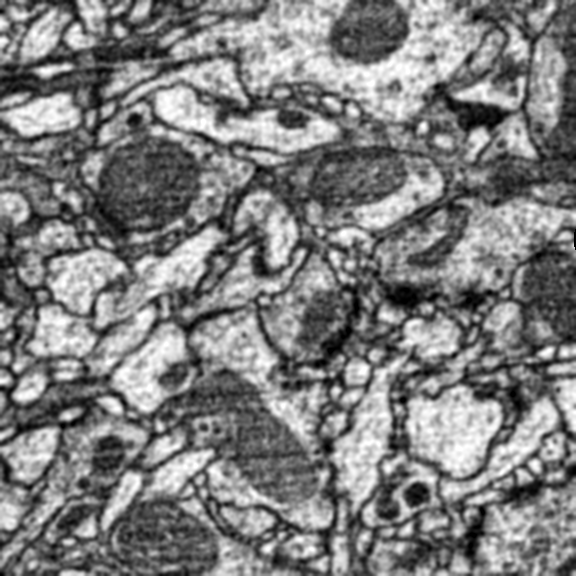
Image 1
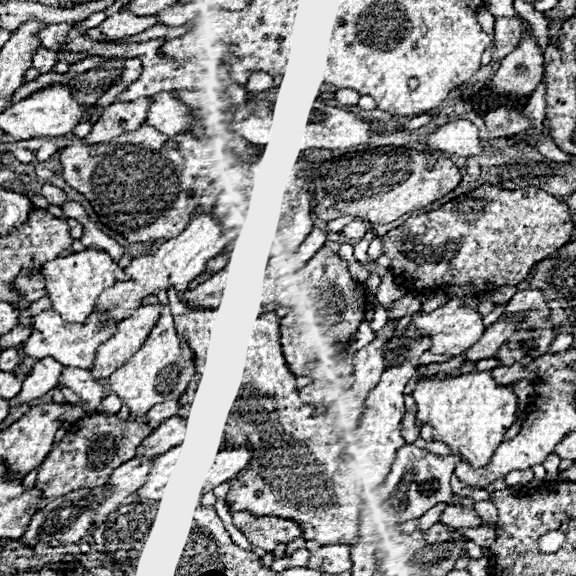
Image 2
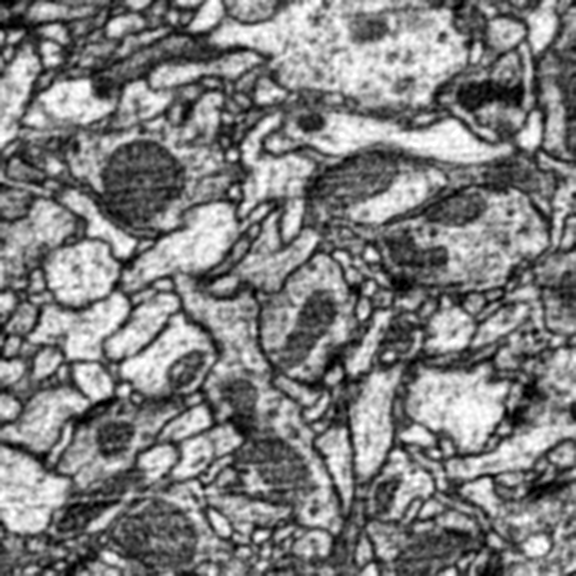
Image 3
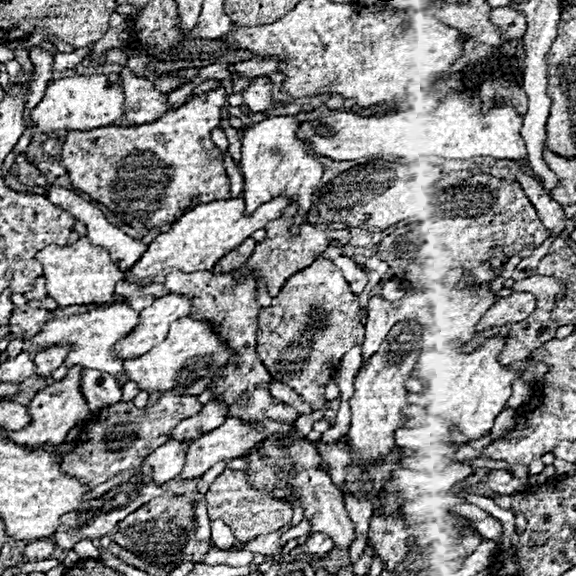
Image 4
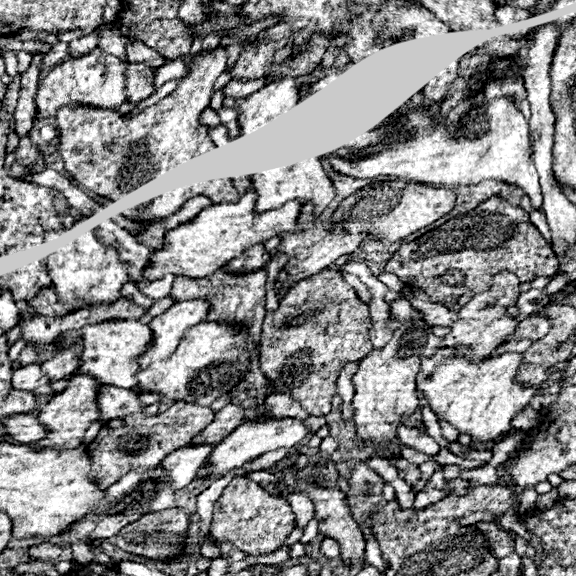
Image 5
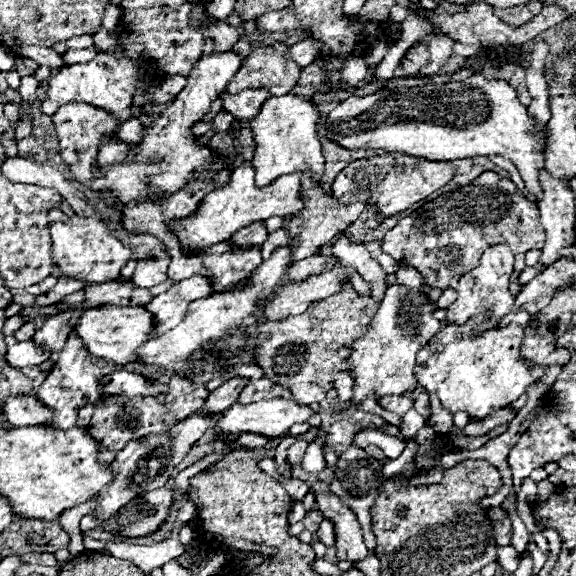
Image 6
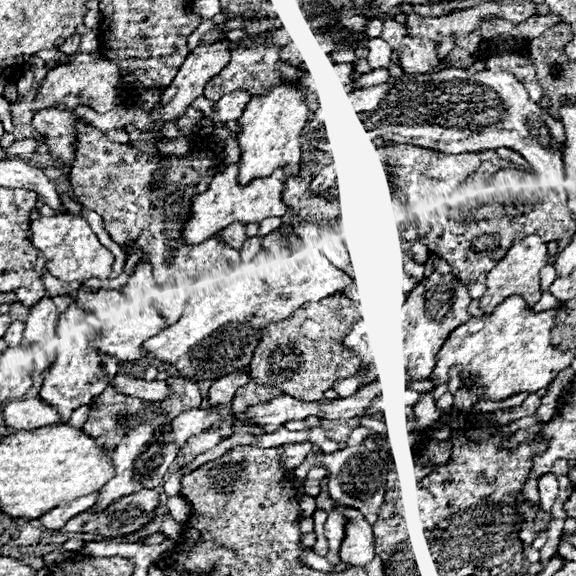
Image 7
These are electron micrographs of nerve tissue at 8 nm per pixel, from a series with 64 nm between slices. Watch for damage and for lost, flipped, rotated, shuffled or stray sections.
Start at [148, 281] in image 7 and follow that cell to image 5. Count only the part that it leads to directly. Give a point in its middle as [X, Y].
[161, 288]

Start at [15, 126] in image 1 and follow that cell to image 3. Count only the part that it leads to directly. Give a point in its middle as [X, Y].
[69, 103]

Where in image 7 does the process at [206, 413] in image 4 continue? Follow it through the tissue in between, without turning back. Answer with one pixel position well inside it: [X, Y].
[222, 393]

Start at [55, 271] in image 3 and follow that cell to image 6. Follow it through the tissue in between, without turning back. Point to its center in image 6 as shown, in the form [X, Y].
[84, 249]

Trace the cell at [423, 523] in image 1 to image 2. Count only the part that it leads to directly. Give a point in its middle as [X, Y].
[454, 516]

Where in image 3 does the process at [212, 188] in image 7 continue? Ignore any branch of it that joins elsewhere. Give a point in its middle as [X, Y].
[210, 231]

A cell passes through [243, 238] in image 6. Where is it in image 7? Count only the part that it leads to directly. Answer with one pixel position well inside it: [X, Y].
[235, 236]

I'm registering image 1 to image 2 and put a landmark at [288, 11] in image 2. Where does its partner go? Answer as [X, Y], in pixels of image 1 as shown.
[307, 24]

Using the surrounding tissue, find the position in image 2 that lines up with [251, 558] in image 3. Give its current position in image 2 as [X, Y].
[269, 570]

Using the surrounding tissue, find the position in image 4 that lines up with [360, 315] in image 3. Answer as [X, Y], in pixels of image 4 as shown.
[360, 321]

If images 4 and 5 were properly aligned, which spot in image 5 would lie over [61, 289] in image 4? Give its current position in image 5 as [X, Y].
[66, 296]

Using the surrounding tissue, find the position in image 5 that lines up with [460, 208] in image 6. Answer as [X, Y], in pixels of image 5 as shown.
[469, 232]

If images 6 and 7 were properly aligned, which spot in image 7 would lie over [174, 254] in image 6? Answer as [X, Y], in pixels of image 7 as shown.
[155, 260]

